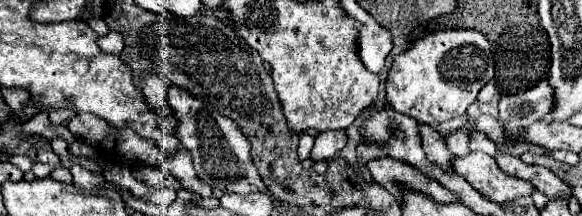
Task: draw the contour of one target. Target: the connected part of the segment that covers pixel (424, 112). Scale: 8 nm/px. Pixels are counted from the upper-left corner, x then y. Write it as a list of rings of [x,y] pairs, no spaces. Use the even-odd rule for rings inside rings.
[[[437,30],[415,40],[411,48],[395,56],[385,82],[387,102],[403,114],[413,116],[419,124],[437,126],[453,120],[475,102],[479,90],[493,78],[495,62],[487,38],[477,30]]]

